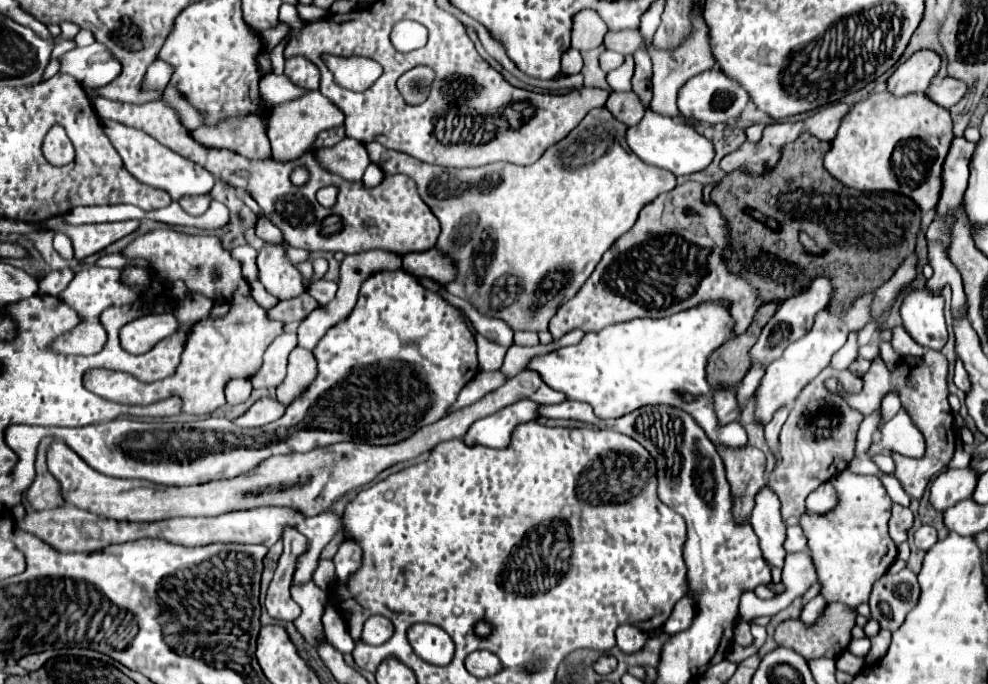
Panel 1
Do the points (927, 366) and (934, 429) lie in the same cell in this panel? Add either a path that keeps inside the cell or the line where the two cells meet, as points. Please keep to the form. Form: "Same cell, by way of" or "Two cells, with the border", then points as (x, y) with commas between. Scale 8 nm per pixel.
Same cell, by way of (930, 394)

